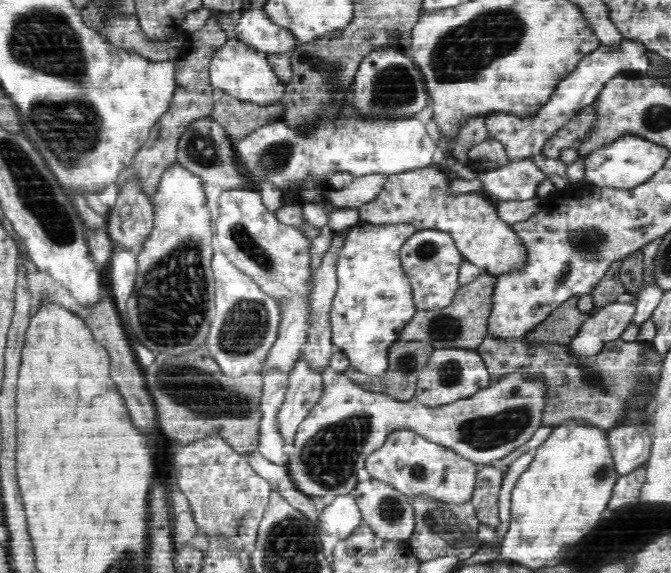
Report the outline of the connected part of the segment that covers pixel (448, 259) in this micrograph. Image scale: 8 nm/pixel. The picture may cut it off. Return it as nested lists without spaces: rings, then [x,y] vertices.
[[[436,228],[415,230],[404,240],[400,250],[402,272],[412,289],[417,310],[436,310],[450,306],[458,287],[459,268],[464,260],[453,238]]]

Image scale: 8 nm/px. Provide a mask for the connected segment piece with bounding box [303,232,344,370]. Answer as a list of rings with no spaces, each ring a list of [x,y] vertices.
[[[338,232],[322,264],[315,273],[311,274],[310,290],[308,290],[308,296],[306,296],[306,323],[308,323],[308,328],[306,328],[306,342],[303,344],[303,354],[312,366],[320,366],[320,370],[322,370],[322,366],[329,364],[334,351],[331,312],[338,286],[334,262],[338,258],[336,254],[338,254],[338,248],[340,248],[342,242],[344,242],[344,232]]]

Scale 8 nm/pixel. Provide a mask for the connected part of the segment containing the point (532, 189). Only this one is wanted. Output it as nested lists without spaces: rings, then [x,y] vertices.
[[[530,156],[480,172],[479,177],[486,187],[483,193],[490,199],[519,201],[537,198],[536,189],[541,182],[549,179]]]

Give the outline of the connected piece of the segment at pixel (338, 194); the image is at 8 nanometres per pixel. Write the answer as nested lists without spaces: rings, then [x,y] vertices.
[[[383,175],[354,177],[352,183],[342,189],[328,188],[322,194],[322,200],[340,208],[357,209],[362,204],[376,198],[378,190],[383,188]]]

